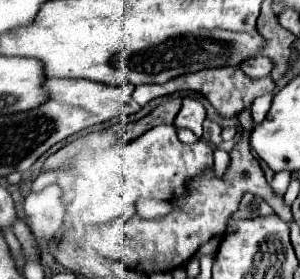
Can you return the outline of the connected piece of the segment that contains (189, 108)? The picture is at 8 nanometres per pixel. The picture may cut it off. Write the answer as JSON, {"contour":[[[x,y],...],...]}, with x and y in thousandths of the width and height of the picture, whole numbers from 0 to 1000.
{"contour":[[[617,348],[610,355],[610,384],[603,384],[597,412],[583,419],[583,448],[637,462],[670,498],[677,491],[670,441],[677,441],[683,412],[690,412],[690,398],[683,398],[677,369],[657,348]]]}

